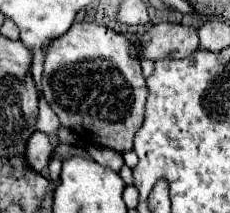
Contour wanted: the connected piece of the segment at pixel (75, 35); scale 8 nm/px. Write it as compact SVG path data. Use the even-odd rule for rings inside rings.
M73 23L47 49L43 95L61 125L75 135L117 153L133 149L133 137L145 115L147 85L135 49L125 35L97 23Z

